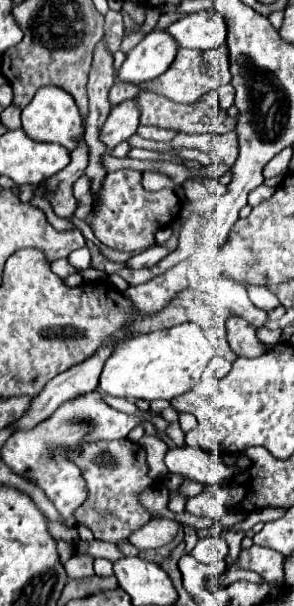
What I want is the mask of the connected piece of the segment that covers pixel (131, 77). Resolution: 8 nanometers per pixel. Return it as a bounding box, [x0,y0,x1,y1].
[117,32,177,84]

